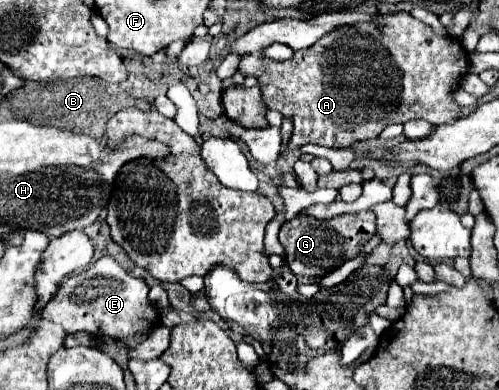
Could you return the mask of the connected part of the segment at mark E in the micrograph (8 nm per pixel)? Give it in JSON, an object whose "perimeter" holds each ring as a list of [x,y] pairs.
{"perimeter":[[[103,256],[89,270],[65,280],[57,296],[41,310],[41,318],[61,324],[67,334],[87,332],[95,336],[107,336],[125,342],[129,348],[135,348],[135,336],[159,324],[159,312],[155,306],[151,306],[147,292],[149,286],[143,280],[131,276],[113,258]]]}

